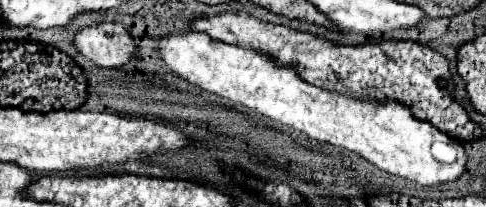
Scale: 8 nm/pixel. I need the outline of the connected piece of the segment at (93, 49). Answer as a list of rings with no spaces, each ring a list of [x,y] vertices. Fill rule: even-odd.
[[[115,22],[85,26],[75,34],[75,48],[87,60],[103,68],[119,68],[137,56],[129,32]]]

